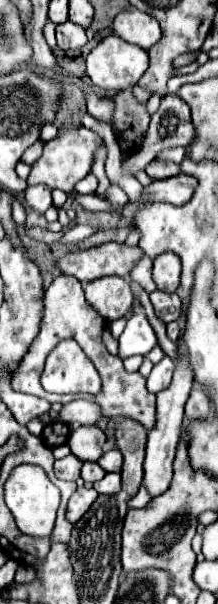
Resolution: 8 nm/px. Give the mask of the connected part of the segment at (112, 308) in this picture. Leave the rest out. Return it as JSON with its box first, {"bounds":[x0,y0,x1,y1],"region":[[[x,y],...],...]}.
{"bounds":[85,277,135,321],"region":[[[101,277],[85,283],[85,299],[107,321],[125,317],[131,311],[135,301],[129,283],[121,277]]]}

